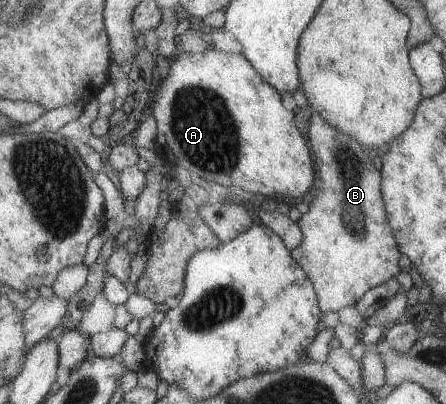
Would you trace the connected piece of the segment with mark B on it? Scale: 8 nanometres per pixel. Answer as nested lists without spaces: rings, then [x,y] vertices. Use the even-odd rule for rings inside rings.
[[[316,112],[310,121],[308,139],[316,157],[320,192],[310,201],[309,211],[304,213],[297,223],[302,231],[303,241],[290,253],[312,281],[321,313],[338,312],[344,307],[355,305],[368,289],[381,285],[390,277],[397,277],[401,271],[401,254],[388,221],[386,205],[382,198],[381,171],[374,165],[372,152],[354,137],[332,127]]]

